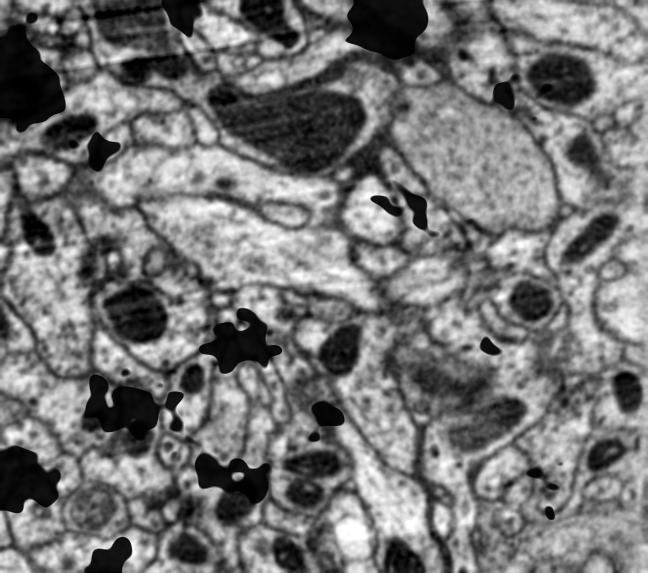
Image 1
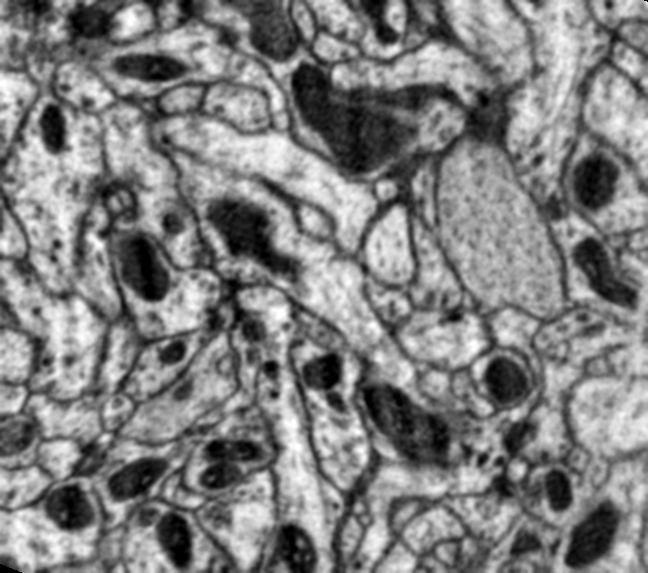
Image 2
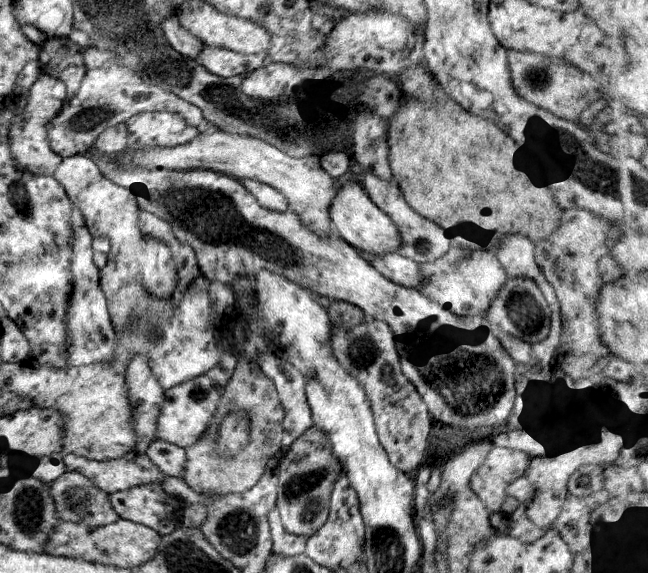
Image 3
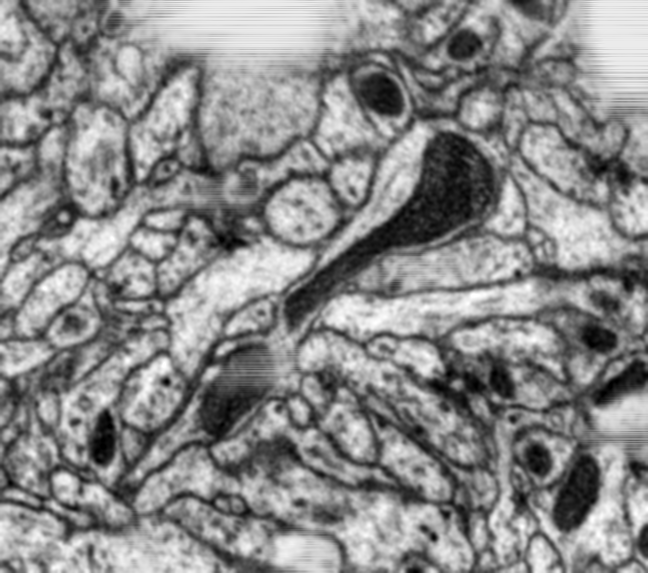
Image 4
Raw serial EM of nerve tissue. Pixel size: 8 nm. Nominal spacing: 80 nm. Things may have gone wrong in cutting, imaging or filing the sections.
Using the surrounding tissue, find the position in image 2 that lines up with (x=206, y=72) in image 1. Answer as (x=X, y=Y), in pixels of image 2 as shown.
(x=302, y=53)

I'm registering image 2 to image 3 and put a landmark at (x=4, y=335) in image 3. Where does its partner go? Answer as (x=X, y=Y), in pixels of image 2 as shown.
(x=4, y=230)

